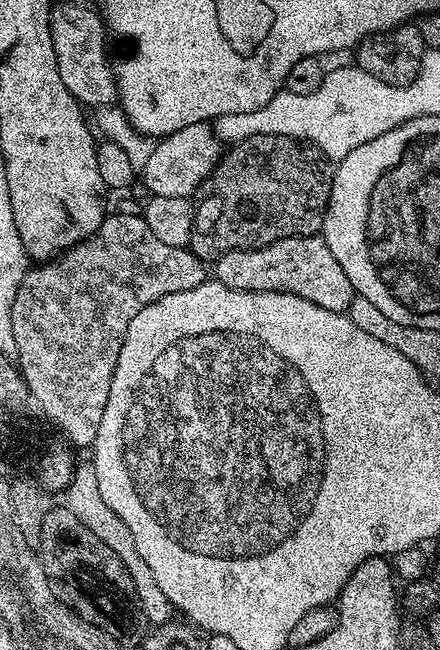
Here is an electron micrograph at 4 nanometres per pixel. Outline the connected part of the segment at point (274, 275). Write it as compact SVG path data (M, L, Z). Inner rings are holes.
M320 234L282 238L261 248L221 252L215 260L215 279L227 288L247 292L285 292L306 298L306 302L314 302L314 306L322 306L322 310L342 313L347 313L352 304L354 293L350 278L346 278L346 270L342 270L338 258L334 258Z

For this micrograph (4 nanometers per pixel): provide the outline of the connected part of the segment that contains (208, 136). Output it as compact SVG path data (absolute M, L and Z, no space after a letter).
M207 123L188 124L174 134L157 139L156 148L142 170L145 193L162 198L191 197L216 169L221 155L221 141L216 139L215 131Z

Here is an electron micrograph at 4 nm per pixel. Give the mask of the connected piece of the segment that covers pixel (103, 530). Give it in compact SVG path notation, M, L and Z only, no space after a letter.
M77 463L76 470L72 473L72 481L63 489L62 496L66 507L90 530L94 530L94 534L98 534L98 538L102 538L102 542L106 542L106 546L114 550L114 554L122 558L130 578L134 578L134 590L138 590L138 598L142 602L142 610L146 614L149 625L166 623L171 616L174 616L172 603L166 598L166 594L162 594L162 589L154 579L154 574L150 574L150 566L146 566L142 554L138 554L138 546L134 546L134 538L130 538L130 530L126 530L126 522L122 522L122 518L118 518L112 513L110 506L106 506L102 493L98 491L98 474L94 474L92 463Z

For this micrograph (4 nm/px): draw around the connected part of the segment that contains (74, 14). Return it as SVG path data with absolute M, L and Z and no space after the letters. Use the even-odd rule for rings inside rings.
M57 3L52 10L50 34L54 42L54 58L58 62L58 75L62 78L62 83L65 84L66 90L70 90L70 94L77 104L85 109L95 110L115 105L118 97L116 94L116 75L112 73L110 59L110 40L106 35L104 21L99 11L89 8L83 8L80 4Z

